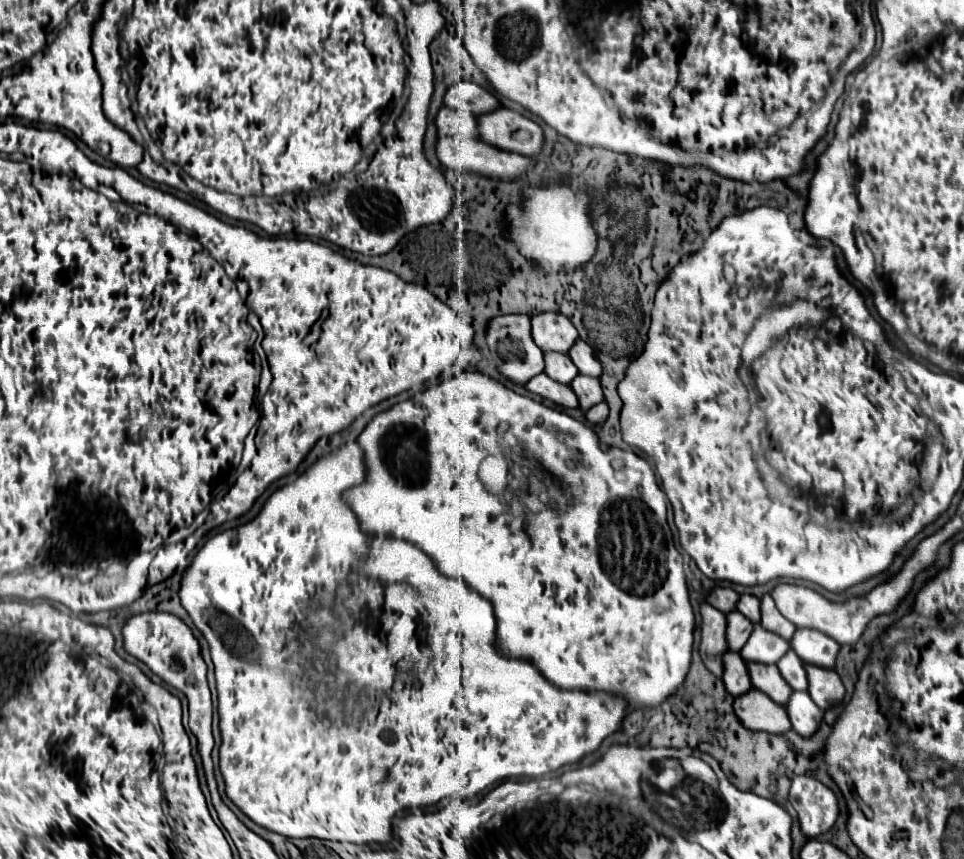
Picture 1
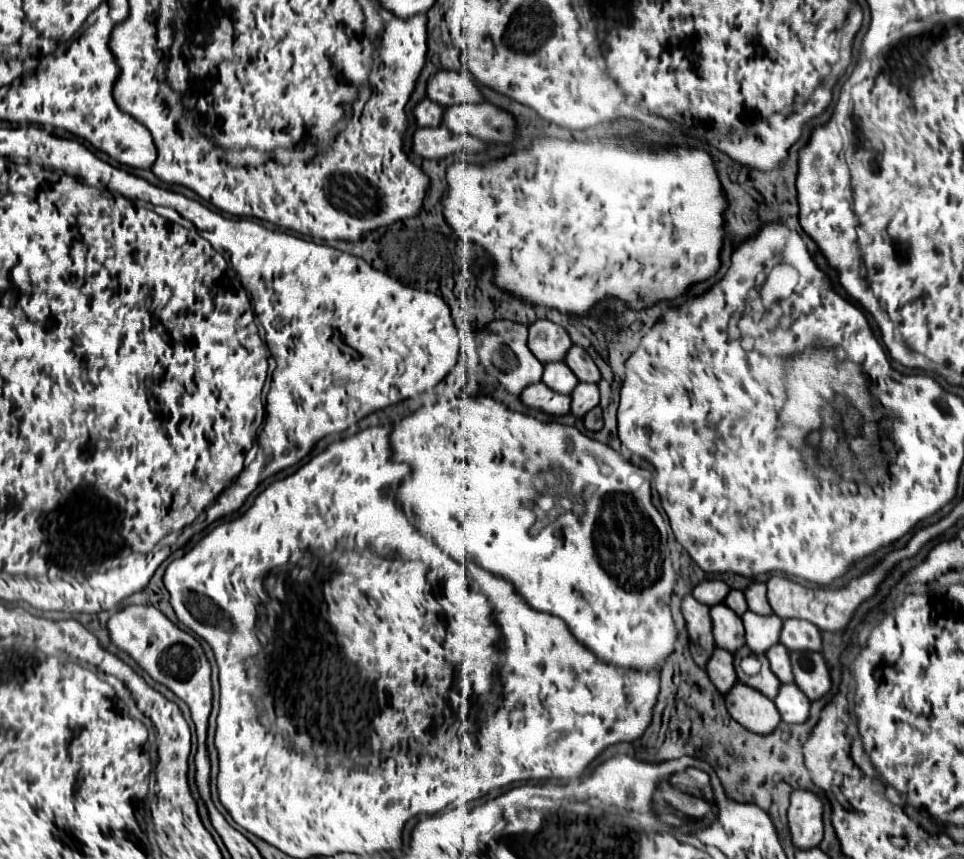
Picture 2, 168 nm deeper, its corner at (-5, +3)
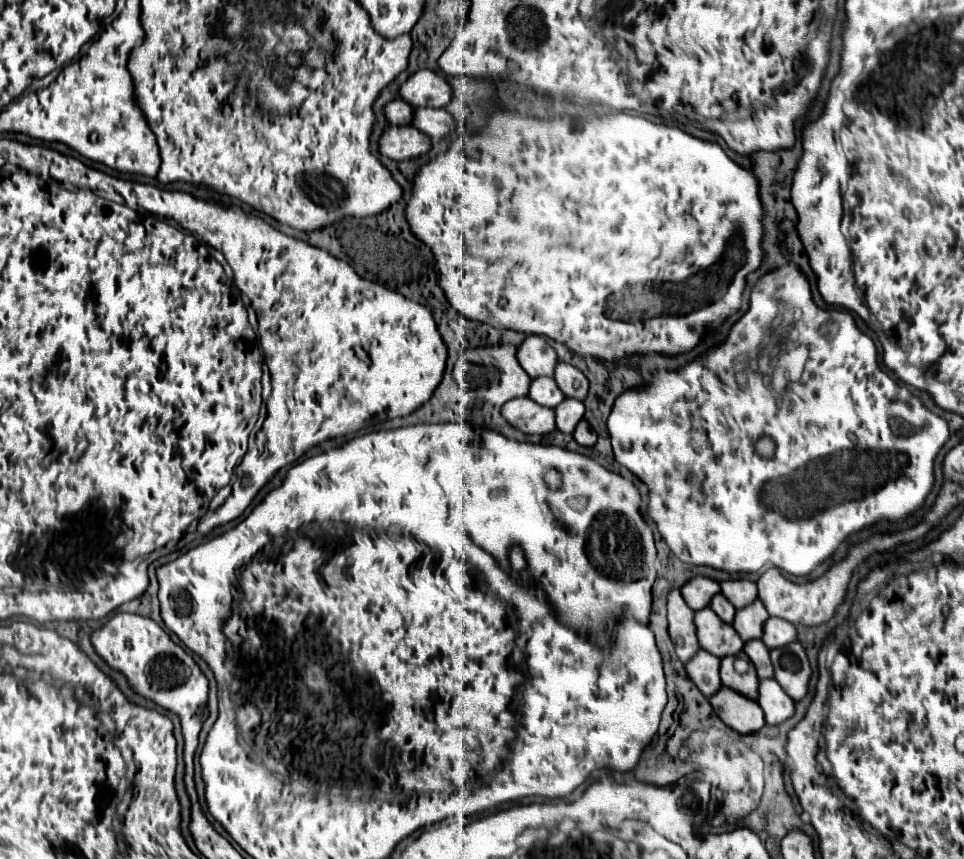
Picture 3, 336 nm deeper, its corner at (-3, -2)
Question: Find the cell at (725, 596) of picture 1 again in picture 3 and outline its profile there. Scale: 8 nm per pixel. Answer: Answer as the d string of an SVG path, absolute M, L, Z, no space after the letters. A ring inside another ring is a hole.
M693 578L689 580L683 588L681 588L681 594L685 598L685 602L689 604L689 608L693 610L701 610L701 608L707 608L709 606L709 600L713 600L715 594L721 592L721 586L719 582L711 580L711 578Z

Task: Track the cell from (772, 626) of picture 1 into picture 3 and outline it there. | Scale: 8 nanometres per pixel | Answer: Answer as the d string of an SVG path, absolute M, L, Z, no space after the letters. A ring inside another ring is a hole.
M729 580L721 582L721 594L735 606L735 608L745 608L757 600L757 584L751 580Z

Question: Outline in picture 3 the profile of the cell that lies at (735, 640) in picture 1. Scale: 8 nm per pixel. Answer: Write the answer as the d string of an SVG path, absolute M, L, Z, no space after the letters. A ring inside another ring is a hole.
M711 608L695 612L695 626L703 650L719 658L735 656L737 652L743 650L743 640L737 636L737 630L733 630L731 624L721 624L721 620L713 616Z

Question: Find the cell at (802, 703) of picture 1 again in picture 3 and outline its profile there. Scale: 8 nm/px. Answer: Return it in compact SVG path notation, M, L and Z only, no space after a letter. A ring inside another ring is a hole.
M761 680L757 702L765 712L767 724L781 724L795 714L795 702L775 680Z

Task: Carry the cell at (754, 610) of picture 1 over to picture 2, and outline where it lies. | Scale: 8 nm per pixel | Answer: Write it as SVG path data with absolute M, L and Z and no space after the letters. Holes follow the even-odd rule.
M731 589L729 591L729 595L725 597L725 601L723 601L731 611L735 611L737 615L743 615L745 611L747 611L747 603L745 603L745 595L741 593L741 591L737 591L737 589Z

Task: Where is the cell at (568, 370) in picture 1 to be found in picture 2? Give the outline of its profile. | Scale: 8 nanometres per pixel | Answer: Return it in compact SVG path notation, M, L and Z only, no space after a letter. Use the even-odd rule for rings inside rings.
M559 361L559 363L547 363L545 365L543 383L561 395L571 395L571 391L575 389L575 385L579 381L575 381L575 375L571 375L571 369L565 367L563 361Z

